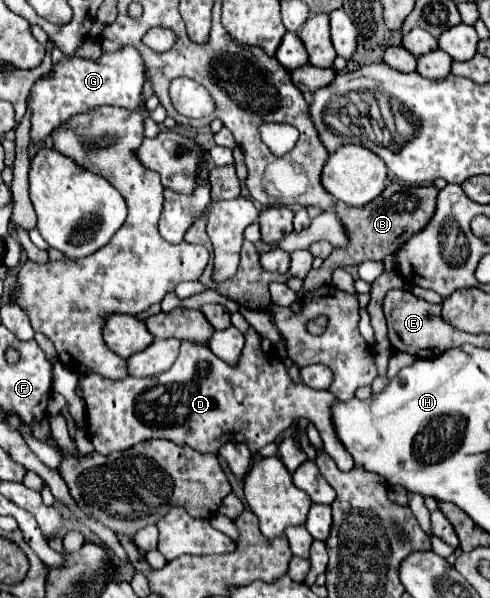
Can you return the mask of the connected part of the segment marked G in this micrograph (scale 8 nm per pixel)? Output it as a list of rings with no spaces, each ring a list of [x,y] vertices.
[[[123,45],[113,53],[103,53],[97,61],[61,59],[53,63],[47,77],[31,87],[27,107],[31,109],[31,143],[39,145],[49,133],[77,113],[85,113],[99,105],[117,105],[139,109],[145,83],[145,61],[133,45]]]

